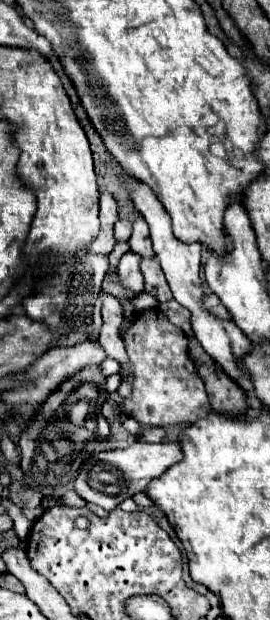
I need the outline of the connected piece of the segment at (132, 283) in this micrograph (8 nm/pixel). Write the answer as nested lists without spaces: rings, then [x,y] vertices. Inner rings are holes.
[[[127,251],[127,253],[121,257],[121,261],[119,261],[119,271],[117,271],[119,283],[123,285],[123,289],[129,289],[129,291],[133,291],[133,293],[143,291],[143,275],[141,275],[141,271],[139,271],[139,261],[141,261],[139,255]]]

